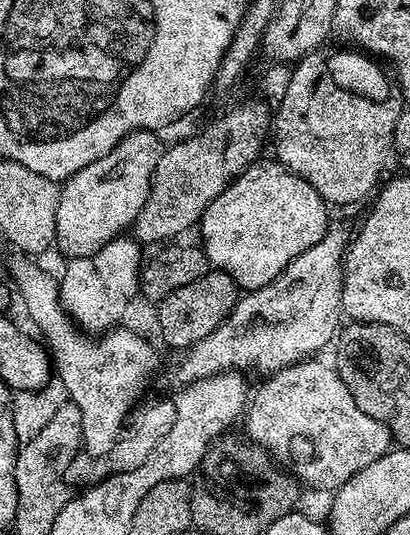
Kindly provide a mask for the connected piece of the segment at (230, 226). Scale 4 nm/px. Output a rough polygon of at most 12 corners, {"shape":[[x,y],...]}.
{"shape":[[275,159],[204,211],[209,265],[241,289],[277,280],[330,227]]}

